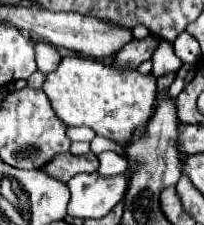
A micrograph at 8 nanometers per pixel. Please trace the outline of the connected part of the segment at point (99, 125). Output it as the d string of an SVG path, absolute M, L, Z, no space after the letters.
M65 56L59 68L45 78L47 92L55 114L69 126L89 126L97 136L117 144L129 144L135 130L147 126L155 104L157 80L137 70L117 70L83 56Z

